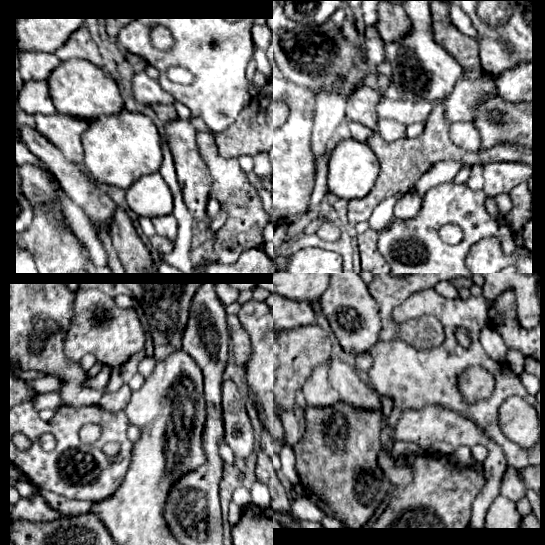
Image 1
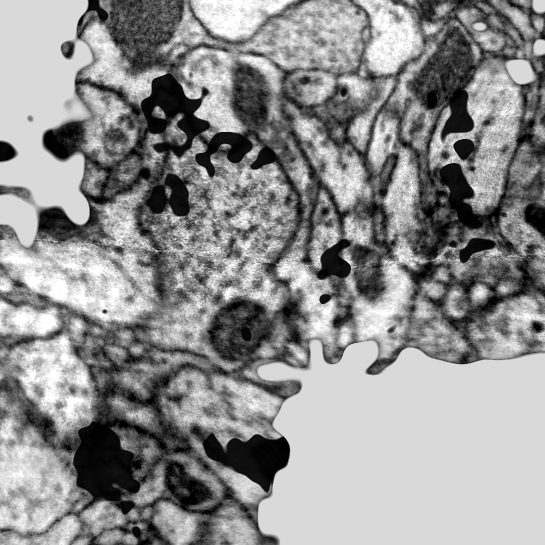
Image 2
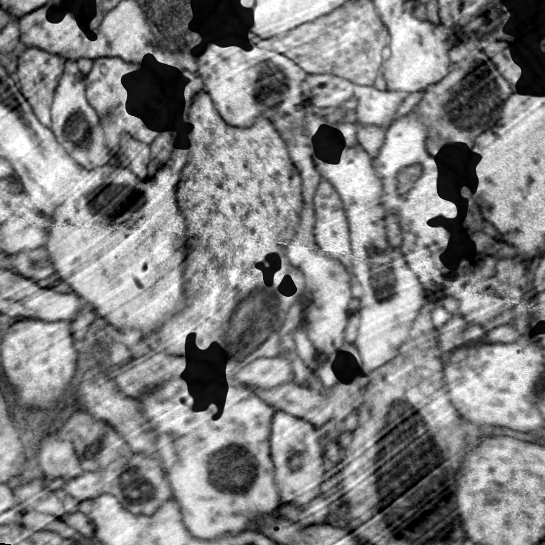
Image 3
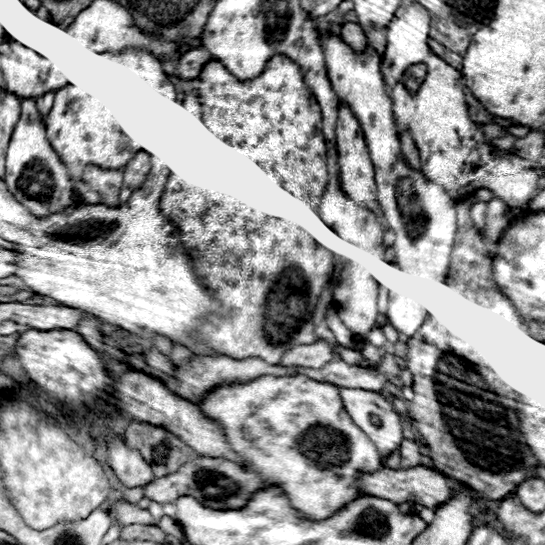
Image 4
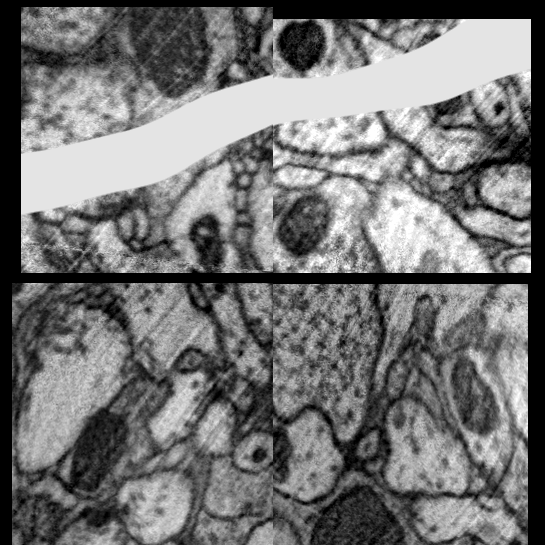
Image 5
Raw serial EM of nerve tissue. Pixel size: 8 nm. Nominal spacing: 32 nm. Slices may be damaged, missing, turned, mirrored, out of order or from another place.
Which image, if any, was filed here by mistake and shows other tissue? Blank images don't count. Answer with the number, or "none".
1

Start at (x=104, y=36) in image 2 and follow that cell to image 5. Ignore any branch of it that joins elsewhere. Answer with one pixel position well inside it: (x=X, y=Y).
(x=485, y=517)

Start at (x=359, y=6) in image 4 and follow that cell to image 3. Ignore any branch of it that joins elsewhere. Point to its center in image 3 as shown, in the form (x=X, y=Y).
(x=377, y=106)

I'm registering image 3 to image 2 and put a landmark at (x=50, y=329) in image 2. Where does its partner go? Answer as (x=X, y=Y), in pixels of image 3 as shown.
(x=58, y=314)

